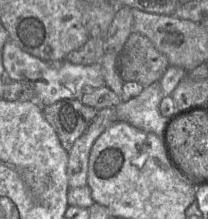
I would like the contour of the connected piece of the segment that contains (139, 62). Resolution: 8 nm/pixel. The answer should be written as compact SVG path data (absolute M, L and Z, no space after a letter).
M137 32L129 35L118 56L118 69L124 82L135 81L144 87L160 80L169 65L166 55L160 52L146 36Z

